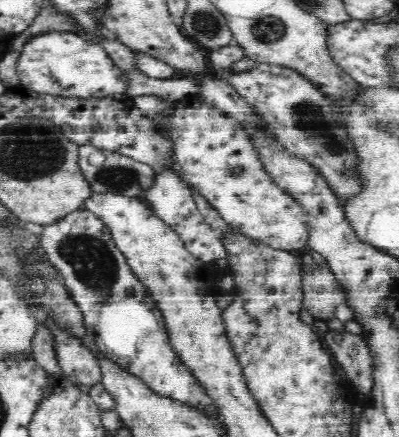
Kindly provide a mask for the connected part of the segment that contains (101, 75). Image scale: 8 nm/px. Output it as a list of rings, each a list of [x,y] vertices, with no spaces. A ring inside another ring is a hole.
[[[46,30],[28,36],[15,69],[21,88],[66,98],[96,99],[112,92],[124,93],[128,83],[98,42],[74,31]]]

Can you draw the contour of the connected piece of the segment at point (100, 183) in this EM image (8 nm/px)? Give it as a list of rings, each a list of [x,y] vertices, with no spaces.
[[[92,143],[79,145],[79,165],[93,192],[110,192],[144,200],[160,173],[149,164],[138,162],[117,150],[98,149]]]

